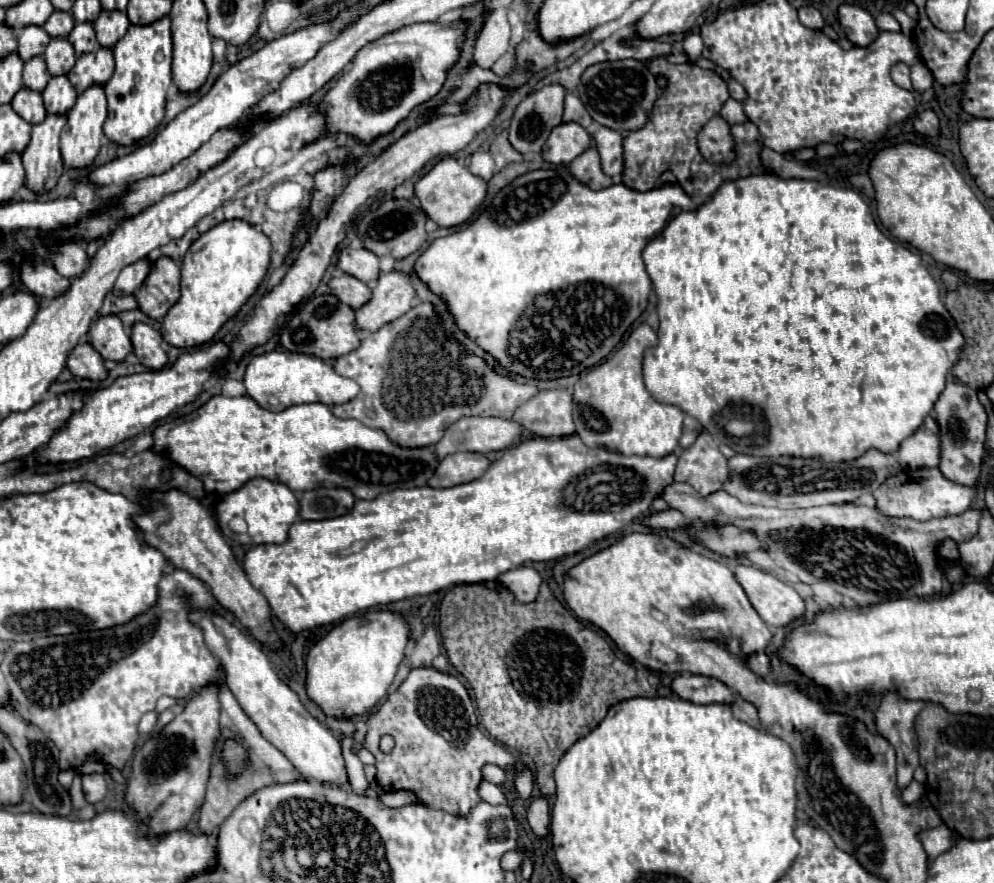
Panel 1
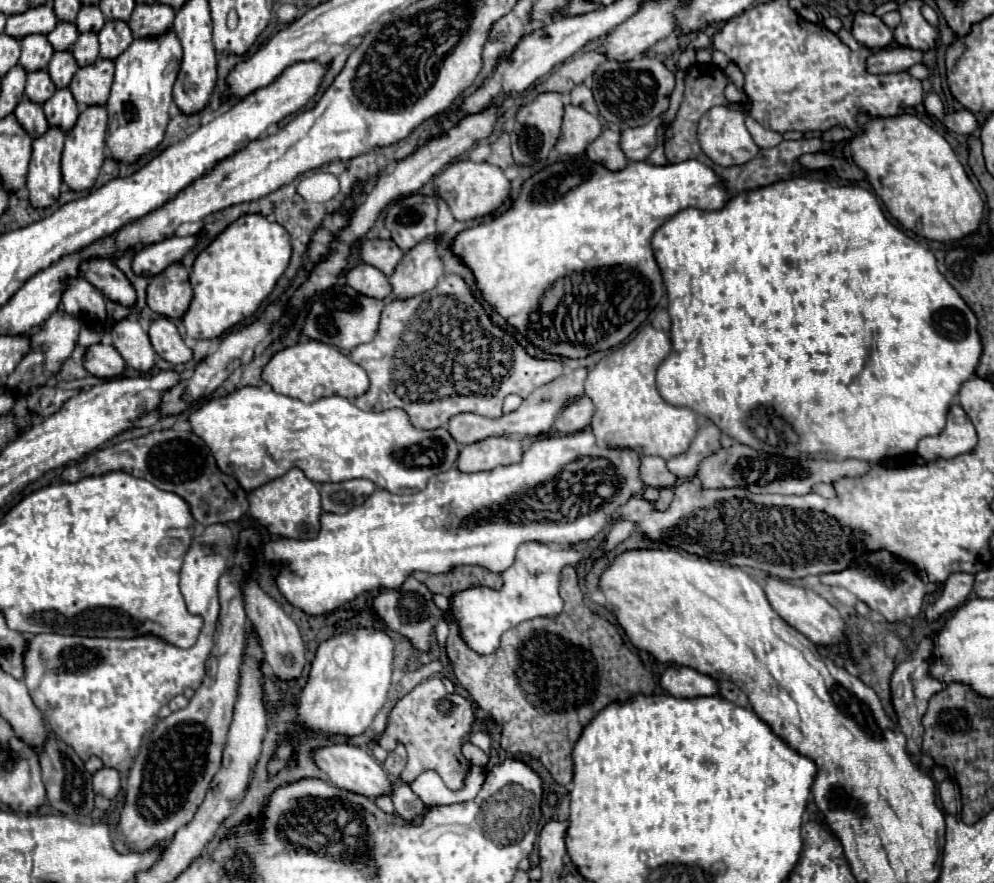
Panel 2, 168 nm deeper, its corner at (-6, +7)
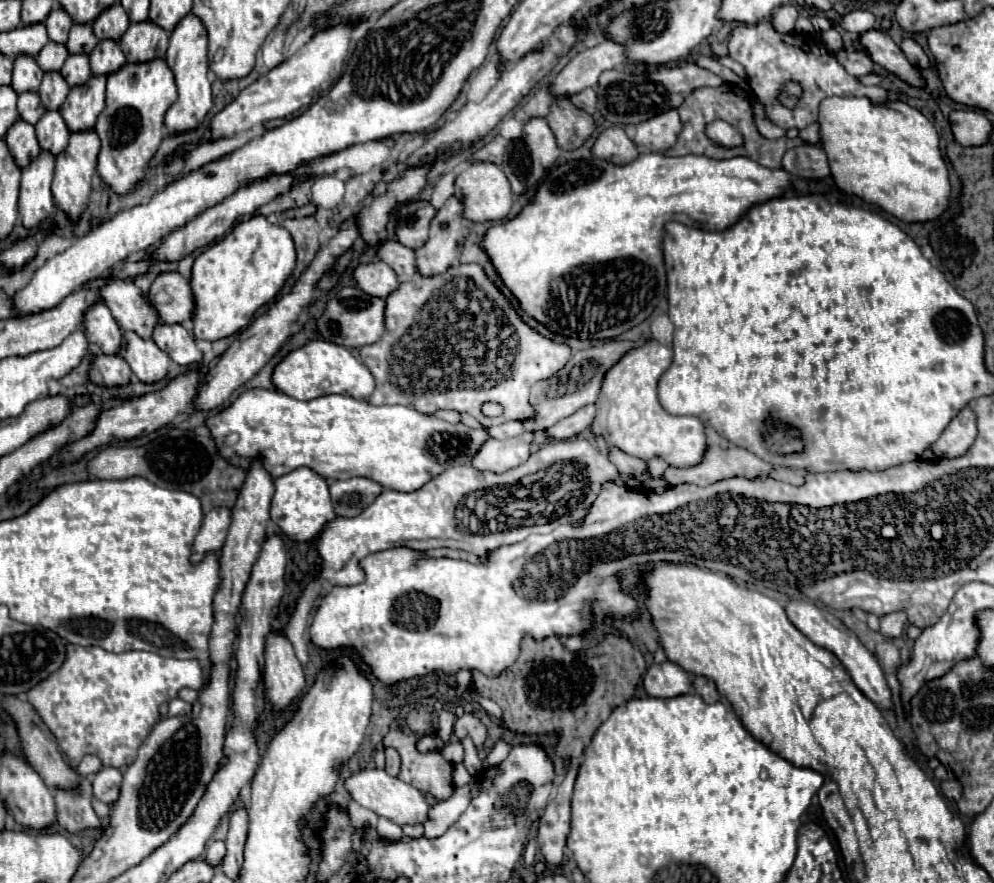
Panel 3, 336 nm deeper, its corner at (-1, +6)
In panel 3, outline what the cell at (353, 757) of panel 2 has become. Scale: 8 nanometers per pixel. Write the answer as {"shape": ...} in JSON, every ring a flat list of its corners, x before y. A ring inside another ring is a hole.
{"shape":[[363,769,355,775,351,775,345,783,347,791,351,793,351,797,371,809,373,813,377,813,379,817,385,817,397,825,415,825,415,823,425,823,429,821,429,809,431,809,431,803,427,799,427,795,419,789,415,789,413,785,409,783,403,783,401,779,397,777,391,777,387,771,383,769]]}

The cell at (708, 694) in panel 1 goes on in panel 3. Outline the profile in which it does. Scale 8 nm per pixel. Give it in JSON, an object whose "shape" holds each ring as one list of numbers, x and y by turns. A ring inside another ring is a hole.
{"shape":[[665,661,661,665,651,665,645,673,643,689,651,697,661,697,661,699,677,697,681,693,689,693,691,675,671,661]]}

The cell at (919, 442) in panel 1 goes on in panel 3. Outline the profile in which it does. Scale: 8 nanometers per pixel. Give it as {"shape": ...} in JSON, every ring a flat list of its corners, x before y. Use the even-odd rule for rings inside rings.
{"shape":[[965,407,947,425,947,429,941,433,941,437,933,443,931,449,939,457,959,457,959,455,967,453,967,449,973,445,975,437,977,437,977,417,969,407]]}

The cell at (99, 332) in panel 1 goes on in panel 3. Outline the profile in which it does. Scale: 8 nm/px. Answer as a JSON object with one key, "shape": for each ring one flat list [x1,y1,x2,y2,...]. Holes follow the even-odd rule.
{"shape":[[123,333,123,349,119,353,131,367,131,371,141,379,141,383,157,383,167,377,171,359,161,351,155,341,145,341,137,333]]}

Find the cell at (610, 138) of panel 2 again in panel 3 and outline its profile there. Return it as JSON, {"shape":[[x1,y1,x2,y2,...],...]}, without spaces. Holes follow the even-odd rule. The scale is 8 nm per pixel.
{"shape":[[609,127,597,137,593,145,593,155,607,159,615,165,625,165,639,155,639,149,633,139,627,137,623,127]]}

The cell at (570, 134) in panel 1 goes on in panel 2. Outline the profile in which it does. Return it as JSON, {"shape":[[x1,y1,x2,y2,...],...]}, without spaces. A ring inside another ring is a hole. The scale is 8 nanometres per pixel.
{"shape":[[568,104,564,108,564,122,562,122,562,134,558,138,556,150,560,154,582,154,590,142,594,142,600,132,602,124,596,116,588,114,584,108]]}

